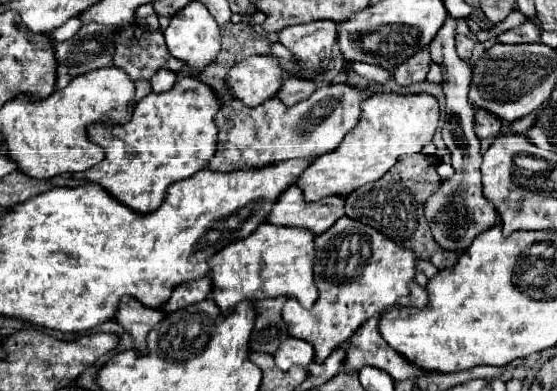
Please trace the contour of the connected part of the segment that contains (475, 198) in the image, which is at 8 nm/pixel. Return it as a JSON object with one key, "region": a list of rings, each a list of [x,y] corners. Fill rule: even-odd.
{"region":[[[447,17],[447,25],[435,35],[435,41],[429,45],[431,59],[443,67],[443,91],[447,97],[447,121],[443,123],[443,141],[451,149],[451,163],[455,175],[445,179],[439,193],[427,199],[425,213],[431,221],[431,231],[435,241],[451,251],[465,251],[473,237],[479,231],[485,231],[495,225],[497,211],[495,205],[483,195],[481,185],[481,153],[479,139],[475,137],[475,107],[469,105],[469,85],[471,85],[471,67],[455,53],[455,19]]]}

